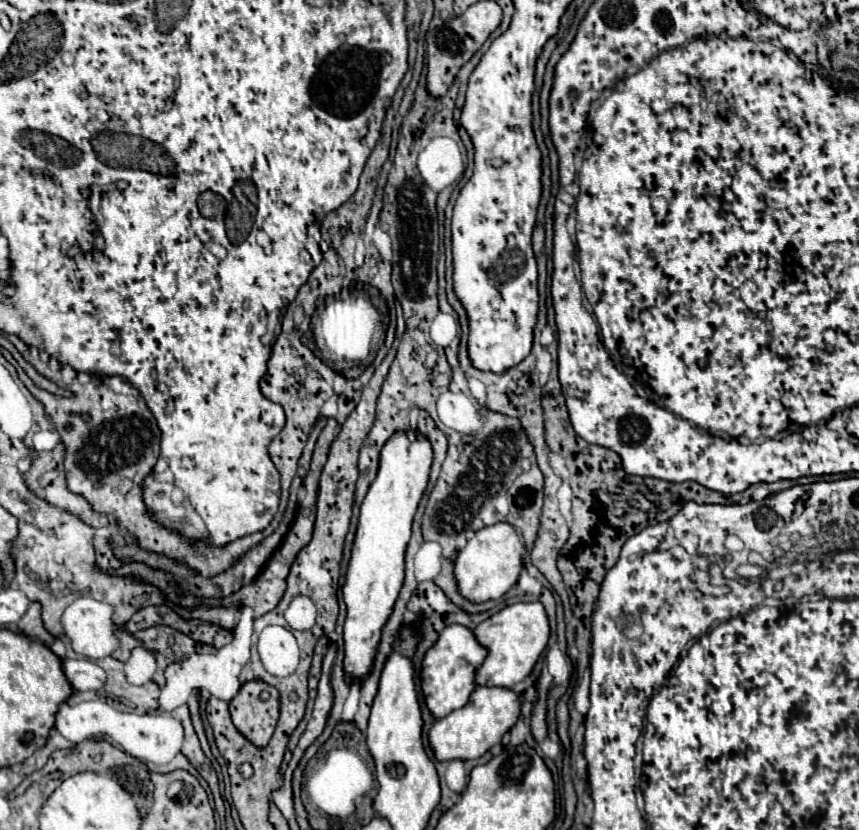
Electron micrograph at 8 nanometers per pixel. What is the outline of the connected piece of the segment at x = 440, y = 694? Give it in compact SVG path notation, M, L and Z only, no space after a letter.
M448 625L436 639L436 643L426 651L420 671L420 687L426 701L426 707L434 719L442 719L448 713L464 707L476 689L474 673L482 665L486 649L478 645L474 633L464 625Z

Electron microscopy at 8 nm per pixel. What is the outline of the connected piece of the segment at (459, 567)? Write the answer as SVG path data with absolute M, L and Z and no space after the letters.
M496 523L480 529L454 559L454 579L458 593L472 601L484 603L500 599L518 579L522 571L522 541L518 531L508 523Z

